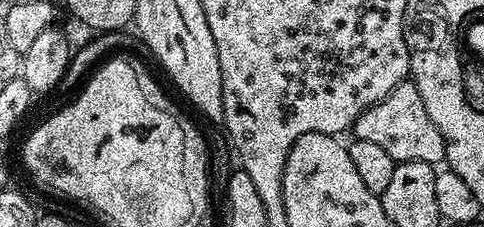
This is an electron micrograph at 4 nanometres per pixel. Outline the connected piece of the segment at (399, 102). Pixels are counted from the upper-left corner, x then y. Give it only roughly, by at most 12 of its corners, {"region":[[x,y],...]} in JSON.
{"region":[[411,81],[358,117],[355,138],[397,163],[444,163]]}

